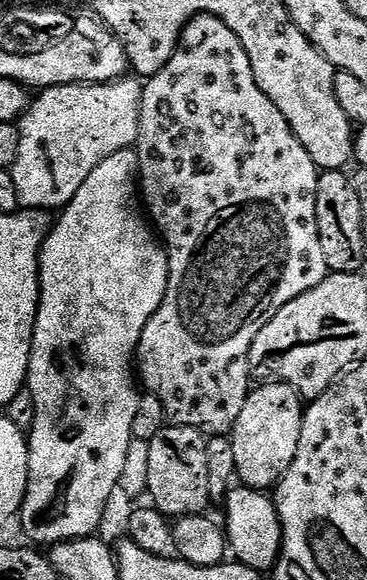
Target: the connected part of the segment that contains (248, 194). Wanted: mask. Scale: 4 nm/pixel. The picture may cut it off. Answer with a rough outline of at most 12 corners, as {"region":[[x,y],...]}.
{"region":[[240,38],[145,81],[170,258],[136,372],[233,429],[256,334],[328,274],[320,170]]}

